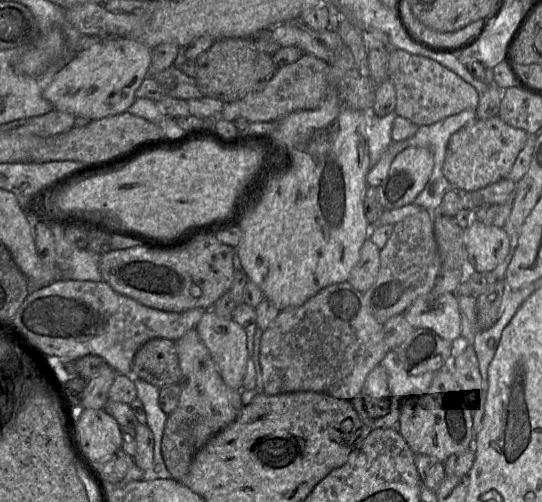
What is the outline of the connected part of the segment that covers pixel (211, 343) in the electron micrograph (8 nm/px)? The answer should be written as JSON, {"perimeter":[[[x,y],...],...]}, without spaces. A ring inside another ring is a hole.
{"perimeter":[[[206,310],[195,327],[225,384],[241,391],[249,360],[245,327]]]}

